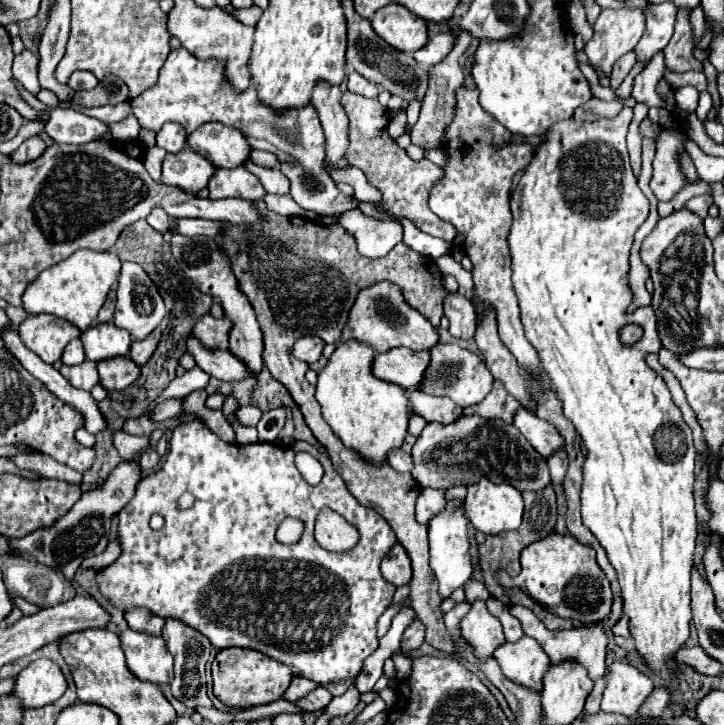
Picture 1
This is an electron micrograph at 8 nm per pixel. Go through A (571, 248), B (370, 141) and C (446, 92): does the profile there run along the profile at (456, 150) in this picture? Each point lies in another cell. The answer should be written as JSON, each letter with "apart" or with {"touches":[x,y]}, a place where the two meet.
{"A":{"touches":[518,303]},"B":{"touches":[434,212]},"C":{"touches":[453,116]}}

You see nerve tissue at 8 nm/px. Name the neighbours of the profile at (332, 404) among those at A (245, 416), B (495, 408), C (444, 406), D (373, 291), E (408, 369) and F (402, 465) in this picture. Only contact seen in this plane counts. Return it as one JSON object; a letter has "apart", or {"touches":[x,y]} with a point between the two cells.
{"A":"apart","B":"apart","C":{"touches":[407,404]},"D":{"touches":[359,342]},"E":{"touches":[385,379]},"F":{"touches":[390,452]}}

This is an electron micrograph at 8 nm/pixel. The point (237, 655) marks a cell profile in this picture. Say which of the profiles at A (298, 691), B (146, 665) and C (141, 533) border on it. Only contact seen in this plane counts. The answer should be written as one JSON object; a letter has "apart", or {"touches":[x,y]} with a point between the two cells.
{"A":{"touches":[288,686]},"B":"apart","C":{"touches":[262,653]}}

